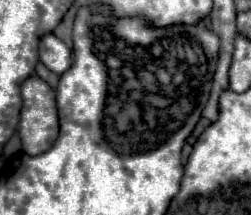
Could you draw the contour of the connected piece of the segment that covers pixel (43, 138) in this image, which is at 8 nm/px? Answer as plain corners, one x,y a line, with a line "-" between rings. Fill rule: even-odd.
30,76
22,84
22,114
20,114
20,140
22,150
30,156
44,154
58,138
58,110
54,90
40,80

